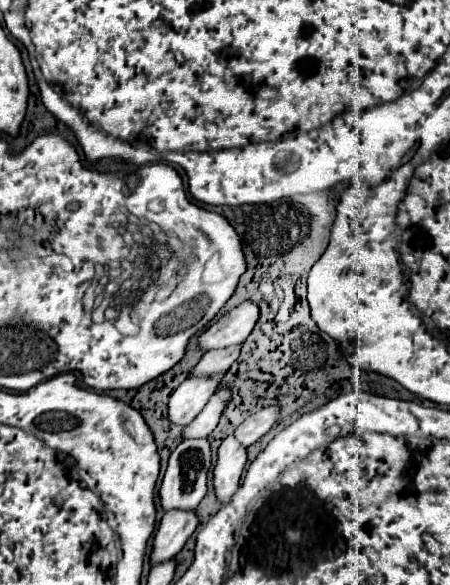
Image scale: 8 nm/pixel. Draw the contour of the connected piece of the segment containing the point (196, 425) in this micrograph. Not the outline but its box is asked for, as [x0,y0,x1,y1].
[184,386,232,438]

